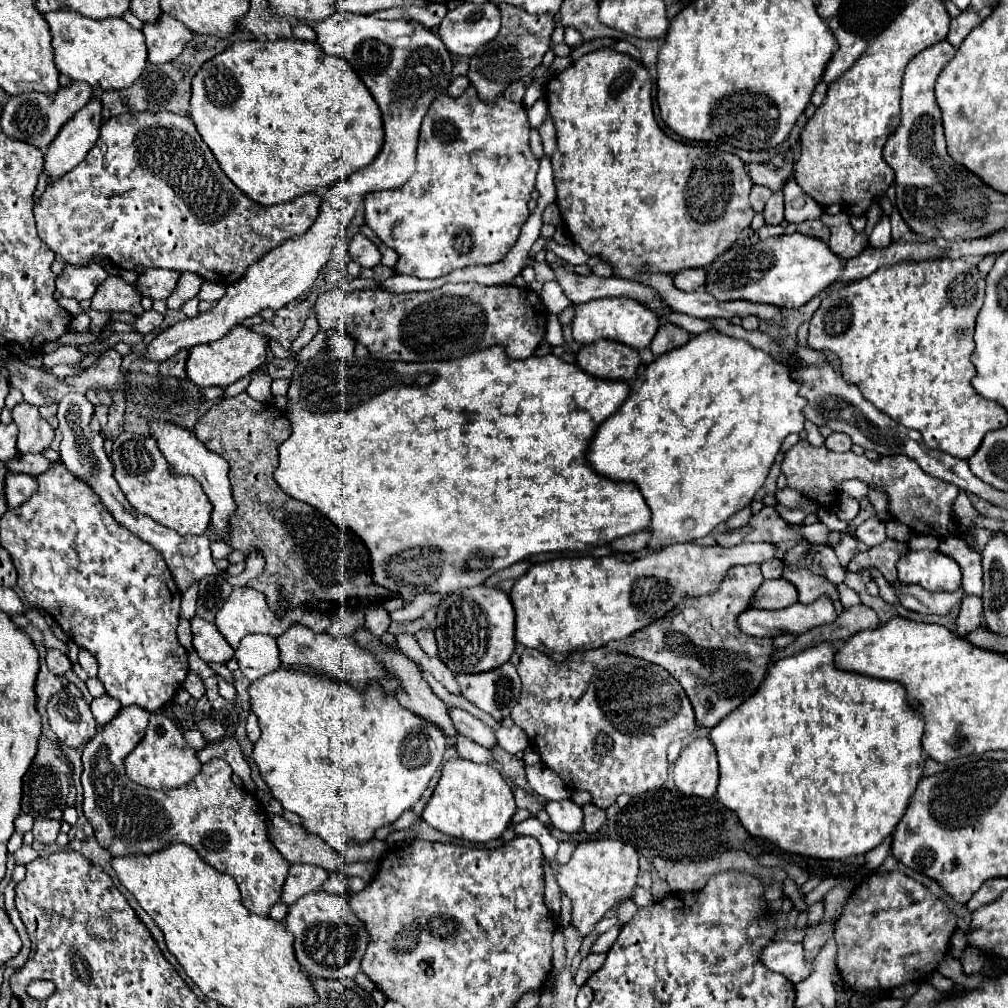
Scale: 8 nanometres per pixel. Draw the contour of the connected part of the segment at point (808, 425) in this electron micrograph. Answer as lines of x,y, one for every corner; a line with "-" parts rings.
806,420
804,424
804,430
807,434
806,440
808,443
810,443
810,445
814,445
814,447
820,447
820,445
824,445
824,437
820,435
819,428
812,422

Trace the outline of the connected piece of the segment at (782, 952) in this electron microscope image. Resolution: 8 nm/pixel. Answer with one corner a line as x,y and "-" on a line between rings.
772,941
762,949
760,961
766,963
770,971
776,971
786,979
790,979
794,985
804,981
812,971
812,963
804,959
802,943

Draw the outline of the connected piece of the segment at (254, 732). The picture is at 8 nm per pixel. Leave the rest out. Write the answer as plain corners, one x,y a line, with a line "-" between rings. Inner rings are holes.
252,709
248,711
246,731
248,731
248,739
250,739
250,743
256,743
256,741
258,741
258,737
260,737
260,727
258,727
258,719
256,719
256,715
252,713

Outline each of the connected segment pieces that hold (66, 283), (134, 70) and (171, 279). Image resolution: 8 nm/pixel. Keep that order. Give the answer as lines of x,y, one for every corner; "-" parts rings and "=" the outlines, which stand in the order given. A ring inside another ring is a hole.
66,265
64,271
56,277
56,289
70,299
82,301
82,299
90,299
98,285
108,277
108,273
104,271
102,265
94,265
94,267
70,267
=
50,11
44,17
54,37
56,67
72,81
84,81
94,89
126,89
144,71
148,57
144,35
124,19
110,17
96,21
74,11
=
146,269
138,275
136,291
144,297
152,299
168,299
168,295
174,291
178,283
178,273
168,269

